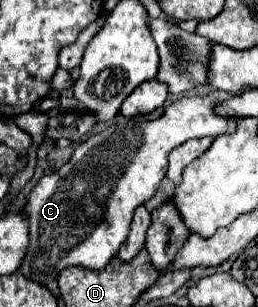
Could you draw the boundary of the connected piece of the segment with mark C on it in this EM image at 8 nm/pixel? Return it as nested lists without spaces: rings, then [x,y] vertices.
[[[210,91],[196,97],[182,97],[168,105],[166,113],[154,121],[120,119],[102,133],[88,137],[76,147],[68,163],[56,173],[44,175],[30,191],[22,207],[28,219],[30,243],[18,271],[40,285],[58,279],[58,273],[66,267],[102,271],[124,245],[134,209],[152,199],[160,181],[166,177],[168,153],[194,137],[234,133],[238,117],[232,113],[218,115],[214,105],[242,93]]]

